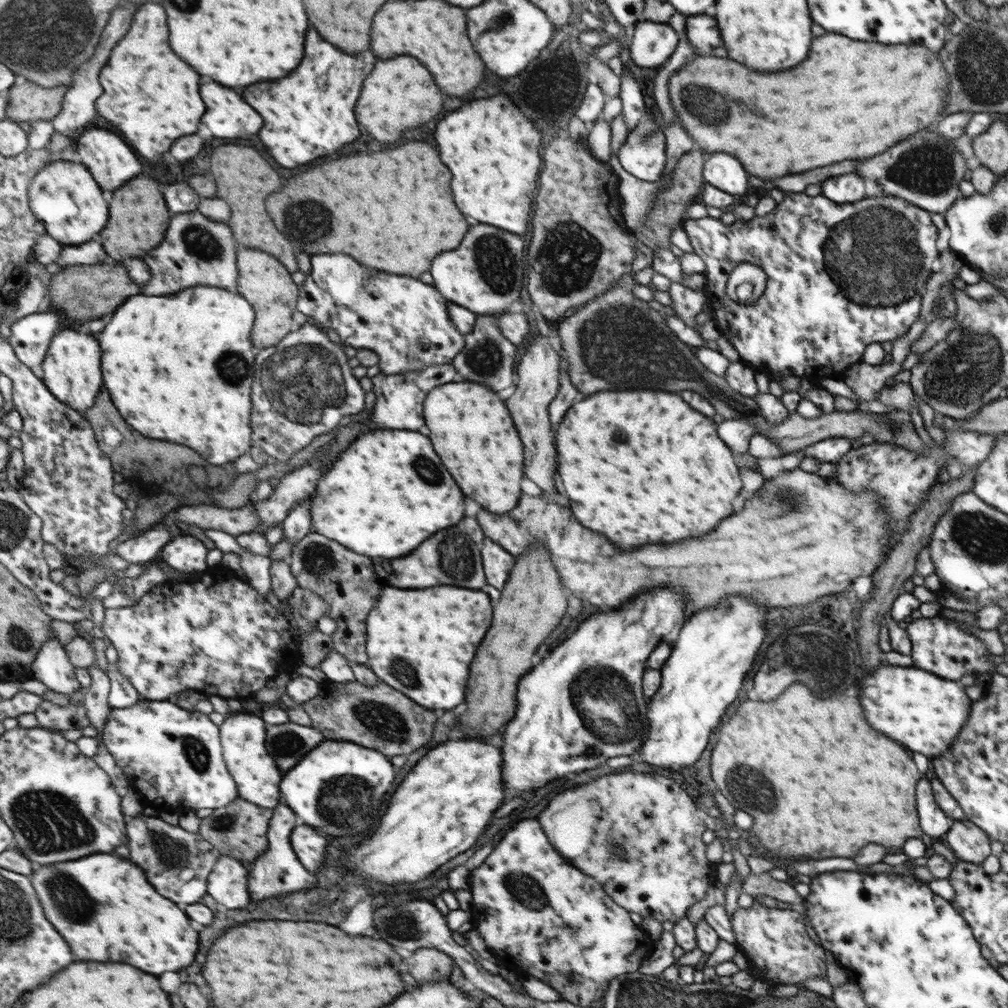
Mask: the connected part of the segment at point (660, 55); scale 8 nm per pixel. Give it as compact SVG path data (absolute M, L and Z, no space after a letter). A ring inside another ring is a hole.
M641 20L634 24L628 50L631 60L641 68L653 68L671 58L675 44L680 42L665 23Z

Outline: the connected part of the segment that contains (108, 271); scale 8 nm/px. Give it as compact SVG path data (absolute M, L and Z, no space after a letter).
M69 265L51 279L50 295L51 309L65 312L72 320L88 321L95 320L103 314L109 314L117 310L129 296L141 294L141 286L129 274L125 266L101 265Z

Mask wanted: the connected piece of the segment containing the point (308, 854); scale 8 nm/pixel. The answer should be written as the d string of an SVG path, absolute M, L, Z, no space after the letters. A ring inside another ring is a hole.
M297 826L295 834L291 836L293 850L297 852L299 860L311 873L316 873L325 862L325 848L327 838L319 836L313 826Z

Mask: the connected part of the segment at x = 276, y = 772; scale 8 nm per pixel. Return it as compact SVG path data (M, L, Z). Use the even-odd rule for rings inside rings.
M231 712L231 716L226 716L221 725L221 739L224 746L224 759L233 778L237 781L240 797L271 809L277 808L279 804L279 798L281 798L279 784L283 780L283 774L275 764L276 757L269 752L268 746L265 746L265 740L268 744L266 724L263 717L254 716L251 712L235 714L235 716Z

